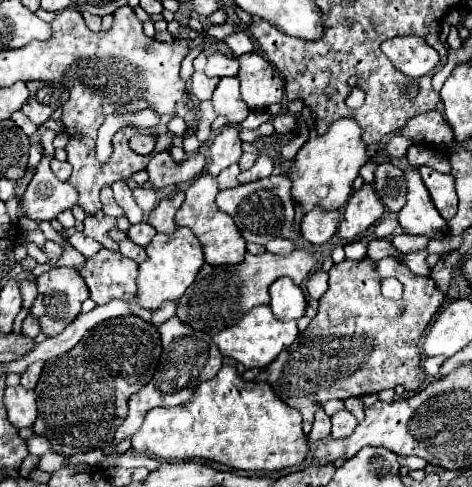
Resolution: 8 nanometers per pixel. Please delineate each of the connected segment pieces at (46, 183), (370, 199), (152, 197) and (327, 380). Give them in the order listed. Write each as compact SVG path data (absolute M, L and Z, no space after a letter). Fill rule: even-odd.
M43 157L35 177L23 195L23 207L29 219L57 219L65 209L77 205L77 191L69 183L61 183L49 169L51 157Z
M365 183L359 191L355 191L349 197L349 203L345 207L343 221L339 225L339 237L343 241L353 241L359 235L363 235L373 223L377 223L383 215L385 207L375 195L373 187Z
M137 187L137 189L133 189L133 197L137 199L139 207L141 207L145 213L149 213L151 209L155 209L155 205L157 205L157 193L155 193L155 191L147 191L147 189Z
M369 257L361 261L343 259L329 271L329 289L319 299L319 311L311 319L309 327L299 333L299 337L285 351L281 351L271 365L267 365L255 377L255 381L267 381L285 405L297 409L303 415L305 435L311 431L313 415L323 409L329 399L345 401L349 397L363 397L367 393L379 393L397 385L403 385L409 391L419 391L427 379L425 371L421 369L423 351L419 345L423 343L425 329L445 301L447 297L435 287L435 281L413 275L401 257L387 257L381 261L371 261ZM387 277L395 277L403 283L401 299L393 301L381 295L381 281Z

